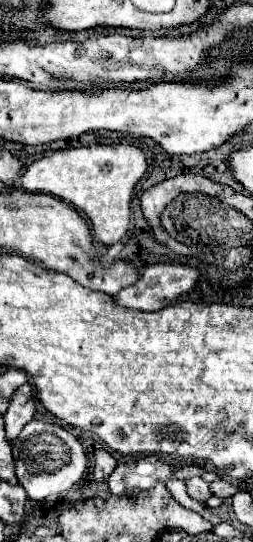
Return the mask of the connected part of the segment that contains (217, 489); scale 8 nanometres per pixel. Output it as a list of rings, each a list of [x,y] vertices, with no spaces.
[[[217,479],[213,483],[209,483],[209,489],[213,495],[221,497],[221,499],[227,499],[227,497],[233,497],[237,493],[237,487],[233,487],[229,481],[225,479]]]

